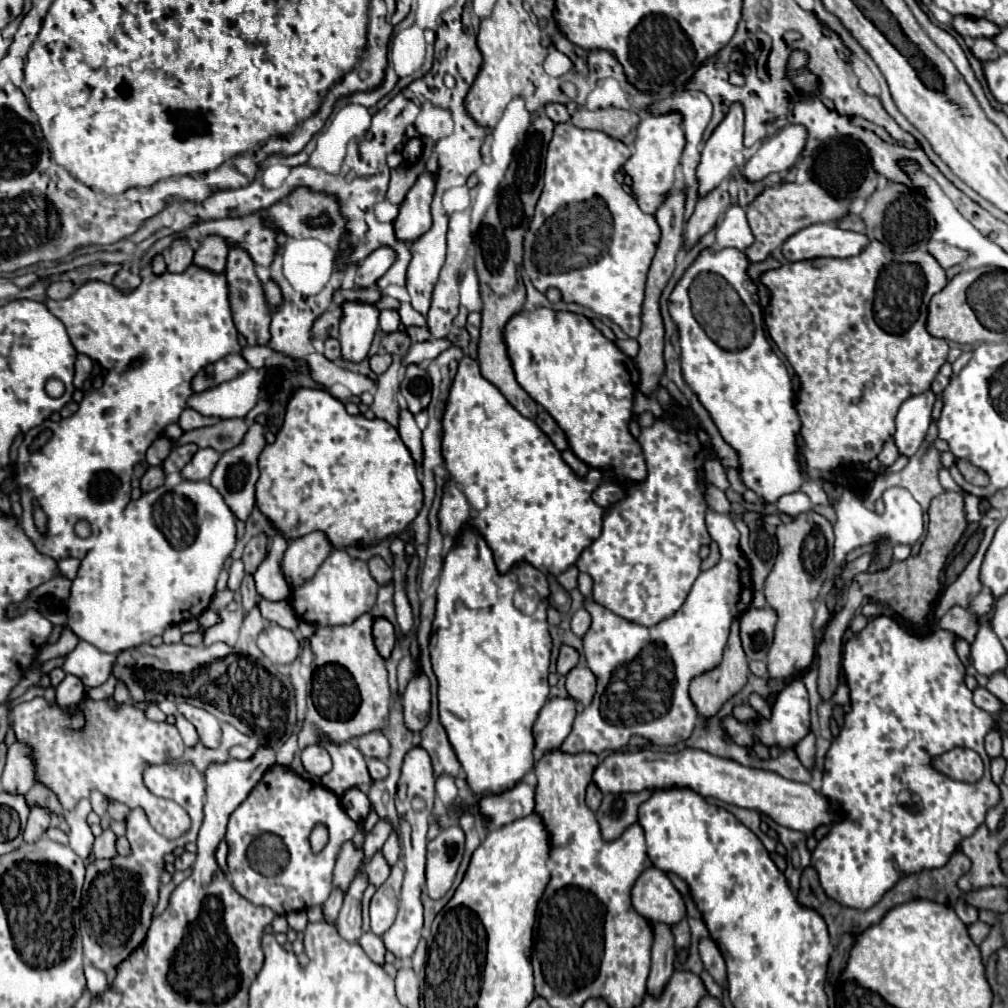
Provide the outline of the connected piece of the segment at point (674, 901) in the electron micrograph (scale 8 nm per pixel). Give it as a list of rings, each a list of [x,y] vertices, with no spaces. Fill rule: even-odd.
[[[647,868],[641,872],[631,888],[631,902],[637,914],[651,922],[675,924],[685,916],[681,894],[659,868]]]

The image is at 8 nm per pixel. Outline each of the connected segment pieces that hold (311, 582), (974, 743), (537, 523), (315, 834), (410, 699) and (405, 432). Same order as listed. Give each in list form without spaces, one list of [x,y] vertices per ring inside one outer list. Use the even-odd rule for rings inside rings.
[[[335,548],[329,554],[329,558],[319,566],[313,578],[303,582],[301,586],[291,588],[289,604],[299,620],[315,624],[315,626],[351,624],[355,618],[375,608],[377,588],[379,584],[369,574],[369,568],[363,560],[351,558],[345,550]]]
[[[877,616],[877,618],[871,618],[869,624],[845,644],[845,650],[843,650],[843,672],[845,672],[845,678],[847,678],[847,684],[849,684],[849,690],[851,690],[851,712],[845,714],[845,722],[843,722],[841,734],[833,740],[833,744],[831,744],[831,748],[827,752],[825,770],[823,770],[823,786],[821,786],[821,794],[829,800],[829,806],[837,814],[841,814],[841,820],[831,824],[827,836],[819,840],[817,848],[813,850],[813,866],[815,866],[815,870],[819,874],[819,882],[821,882],[823,890],[827,892],[827,896],[837,900],[837,902],[841,902],[841,904],[845,904],[845,906],[849,906],[849,908],[867,910],[867,908],[875,906],[883,898],[883,894],[887,890],[891,890],[891,886],[895,886],[895,882],[899,882],[899,878],[903,874],[915,874],[919,870],[943,868],[949,862],[949,858],[953,856],[953,852],[957,850],[957,846],[961,844],[961,840],[971,836],[977,830],[977,826],[983,824],[987,808],[995,806],[1001,800],[999,786],[995,786],[995,782],[991,782],[989,756],[987,756],[987,752],[983,748],[983,738],[993,728],[995,718],[989,712],[979,710],[973,704],[973,694],[965,686],[965,680],[963,680],[965,666],[957,658],[955,648],[953,648],[953,640],[955,638],[957,636],[953,632],[947,632],[947,630],[929,630],[927,634],[923,634],[923,632],[917,632],[913,628],[901,626],[899,622],[895,622],[889,616]],[[957,746],[971,748],[983,758],[985,774],[983,774],[981,780],[977,780],[973,784],[957,782],[957,780],[951,780],[949,776],[945,776],[945,774],[941,774],[939,770],[933,768],[933,764],[931,764],[933,756],[941,756],[941,754],[945,754],[945,752],[949,752],[949,750],[953,750]]]
[[[469,356],[461,358],[445,402],[441,454],[449,478],[445,482],[439,508],[439,530],[455,542],[467,526],[481,534],[493,550],[499,574],[509,572],[509,568],[519,562],[527,562],[545,574],[559,576],[575,564],[579,554],[601,534],[605,510],[591,500],[593,490],[601,484],[601,470],[591,468],[587,476],[577,476],[561,458],[561,452],[553,446],[547,434],[541,432],[533,420],[523,418],[503,398],[503,394],[479,374],[477,360]]]
[[[318,824],[311,832],[311,850],[317,854],[328,842],[328,831],[325,826]]]
[[[417,674],[403,692],[403,716],[407,730],[421,732],[425,728],[425,724],[429,722],[429,706],[429,680],[423,674]]]
[[[401,408],[399,410],[399,434],[401,434],[401,440],[405,442],[405,446],[411,450],[415,462],[421,462],[423,460],[423,446],[421,446],[421,430],[419,426],[415,424],[415,418],[413,414],[407,410],[407,408]]]

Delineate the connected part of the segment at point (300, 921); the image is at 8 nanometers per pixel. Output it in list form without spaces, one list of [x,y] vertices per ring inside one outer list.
[[[291,912],[291,914],[287,914],[287,922],[293,930],[303,932],[307,926],[307,914],[305,912]]]

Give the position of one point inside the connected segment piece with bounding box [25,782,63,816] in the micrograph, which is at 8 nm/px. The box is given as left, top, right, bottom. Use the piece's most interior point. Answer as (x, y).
(38, 795)

